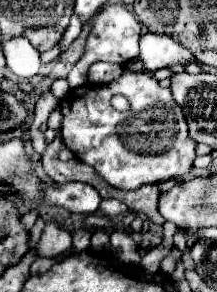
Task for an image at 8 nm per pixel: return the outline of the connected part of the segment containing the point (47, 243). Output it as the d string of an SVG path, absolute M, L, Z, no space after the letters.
M46 223L44 233L36 245L38 255L42 257L56 257L68 253L72 249L72 235L64 229L58 229L56 223Z

